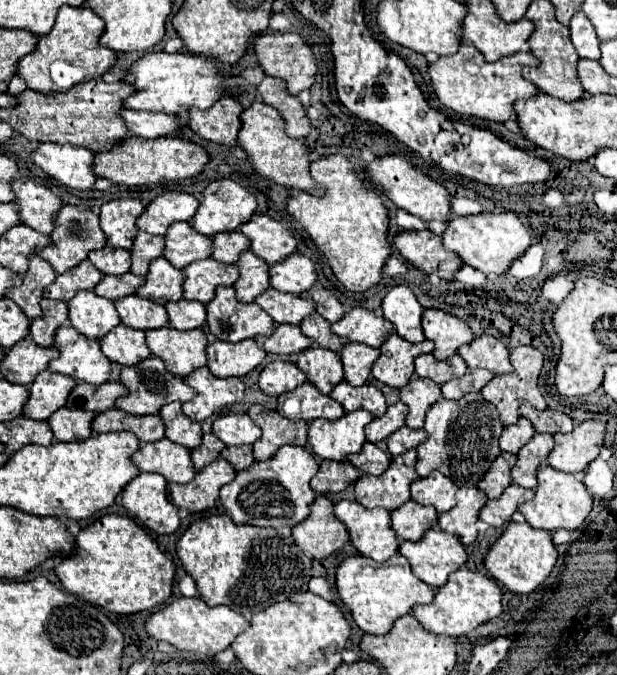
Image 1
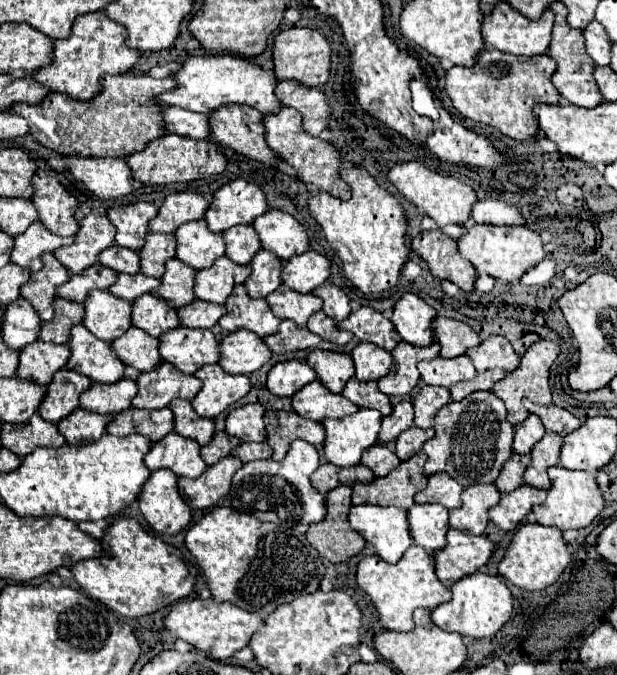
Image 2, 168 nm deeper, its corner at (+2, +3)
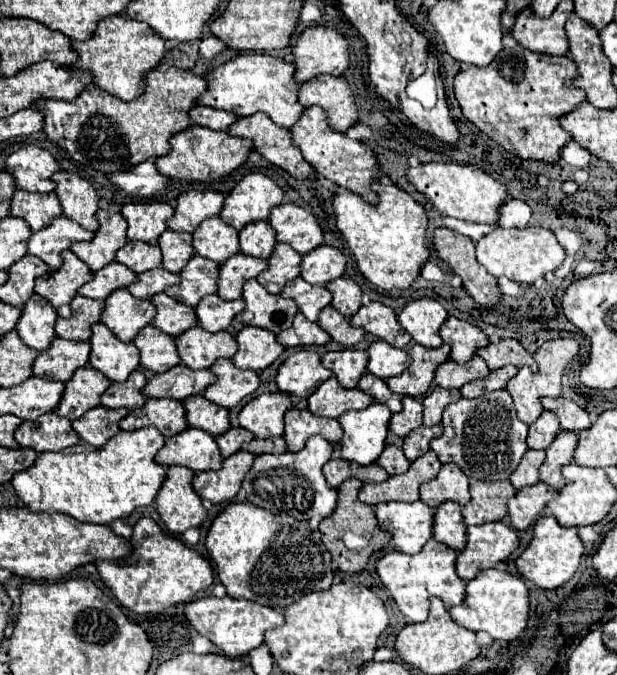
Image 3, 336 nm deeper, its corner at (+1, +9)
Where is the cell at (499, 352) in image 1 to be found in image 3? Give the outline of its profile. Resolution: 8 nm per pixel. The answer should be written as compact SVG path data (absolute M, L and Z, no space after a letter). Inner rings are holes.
M502 340L498 344L490 344L486 348L480 348L478 356L484 358L484 362L488 364L490 370L498 370L506 364L514 364L518 368L522 368L522 366L534 368L536 366L532 354L518 340Z

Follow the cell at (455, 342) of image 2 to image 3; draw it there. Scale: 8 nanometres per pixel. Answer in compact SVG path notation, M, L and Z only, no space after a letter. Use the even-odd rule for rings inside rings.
M450 316L442 324L440 336L442 336L444 344L452 346L452 360L458 364L468 362L476 354L478 348L484 348L490 344L488 336L478 326L472 326L454 316Z

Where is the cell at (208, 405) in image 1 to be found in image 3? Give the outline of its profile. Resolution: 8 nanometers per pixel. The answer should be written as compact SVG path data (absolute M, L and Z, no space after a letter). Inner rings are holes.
M218 360L210 368L216 376L218 382L212 384L204 396L224 408L234 408L238 406L246 396L258 390L260 386L260 376L254 370L240 370L234 366L232 360Z

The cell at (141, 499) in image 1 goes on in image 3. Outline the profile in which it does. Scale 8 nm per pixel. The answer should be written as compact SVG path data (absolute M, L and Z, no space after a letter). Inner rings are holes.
M170 466L156 496L156 510L172 534L182 534L190 526L200 526L208 512L192 488L194 472L184 466Z

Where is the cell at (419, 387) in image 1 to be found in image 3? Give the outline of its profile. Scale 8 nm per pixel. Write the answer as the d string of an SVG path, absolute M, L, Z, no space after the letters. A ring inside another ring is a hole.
M436 386L426 398L424 398L424 426L434 426L442 420L442 412L448 404L458 402L462 398L460 390L446 390Z

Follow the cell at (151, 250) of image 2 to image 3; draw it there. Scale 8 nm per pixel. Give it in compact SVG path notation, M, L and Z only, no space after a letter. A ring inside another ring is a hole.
M166 230L160 236L158 242L160 250L162 250L162 268L180 274L182 268L186 266L186 262L194 256L194 246L192 246L192 234L186 232L172 232Z

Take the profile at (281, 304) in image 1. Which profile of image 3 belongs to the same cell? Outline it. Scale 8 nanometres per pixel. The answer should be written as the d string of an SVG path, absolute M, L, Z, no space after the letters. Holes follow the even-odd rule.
M302 278L288 282L286 288L282 290L282 296L296 300L300 312L312 322L316 322L320 316L320 310L332 302L332 294L324 286L308 284Z

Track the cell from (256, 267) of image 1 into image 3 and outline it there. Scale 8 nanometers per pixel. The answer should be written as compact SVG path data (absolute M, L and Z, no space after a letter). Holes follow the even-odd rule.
M278 244L268 260L268 270L258 276L258 282L270 292L280 294L286 282L300 276L302 256L288 244Z

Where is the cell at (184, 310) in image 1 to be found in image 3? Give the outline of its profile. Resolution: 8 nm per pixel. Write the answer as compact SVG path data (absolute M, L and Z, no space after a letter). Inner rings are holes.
M208 296L202 298L202 302L196 306L196 314L198 314L198 324L208 330L208 332L220 332L226 330L230 326L230 322L234 320L236 314L240 314L244 310L244 302L242 300L222 300L220 296Z

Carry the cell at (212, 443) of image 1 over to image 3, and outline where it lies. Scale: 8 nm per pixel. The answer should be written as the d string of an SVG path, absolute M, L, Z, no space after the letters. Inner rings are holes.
M230 428L226 434L222 434L222 436L216 438L216 442L218 442L220 452L222 452L224 458L232 456L234 452L238 452L242 448L242 444L246 444L250 440L254 440L254 434L248 432L248 430L244 430L244 428Z

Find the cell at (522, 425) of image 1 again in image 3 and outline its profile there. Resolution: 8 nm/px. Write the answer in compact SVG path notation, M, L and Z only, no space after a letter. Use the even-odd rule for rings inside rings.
M544 412L532 426L530 426L530 434L528 434L528 448L534 450L546 450L546 446L550 446L550 442L554 442L556 434L558 434L560 422L558 416L554 412Z

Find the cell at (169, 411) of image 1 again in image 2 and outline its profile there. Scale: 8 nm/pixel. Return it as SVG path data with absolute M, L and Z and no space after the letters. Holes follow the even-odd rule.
M181 398L173 400L169 404L169 408L175 414L175 428L173 430L179 436L191 438L191 440L199 442L201 446L209 444L209 440L213 438L213 422L209 418L197 416L197 412L191 408L191 402L181 400Z

